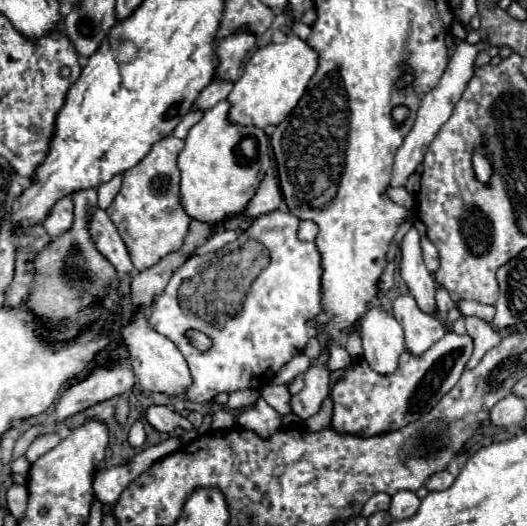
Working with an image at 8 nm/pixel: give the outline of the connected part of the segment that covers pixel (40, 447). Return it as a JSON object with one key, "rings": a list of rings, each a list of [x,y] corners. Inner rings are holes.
{"rings":[[[47,434],[47,436],[39,436],[31,446],[29,446],[29,450],[27,450],[27,460],[33,464],[39,456],[43,456],[43,454],[47,454],[47,450],[51,450],[51,448],[55,448],[57,444],[61,442],[61,438],[57,436],[57,434]]]}

